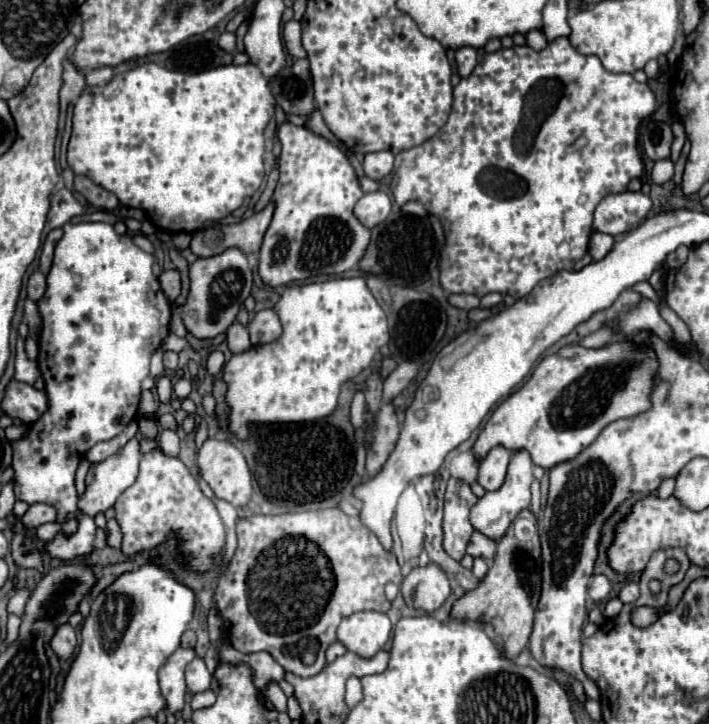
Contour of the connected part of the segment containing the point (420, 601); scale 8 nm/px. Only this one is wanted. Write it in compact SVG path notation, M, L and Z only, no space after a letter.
M437 564L413 568L401 582L401 594L411 608L435 612L451 594L449 580Z

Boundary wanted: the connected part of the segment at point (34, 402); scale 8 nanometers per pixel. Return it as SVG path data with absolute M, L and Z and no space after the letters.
M11 380L5 388L1 410L11 418L33 424L47 410L47 396L45 392L39 392L29 384Z

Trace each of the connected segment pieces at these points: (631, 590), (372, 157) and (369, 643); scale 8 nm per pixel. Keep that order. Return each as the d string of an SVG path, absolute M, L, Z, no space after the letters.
M635 582L625 584L623 590L619 592L619 600L621 600L623 604L627 604L627 602L635 602L637 598L639 598L639 586L637 586Z
M387 150L365 154L365 160L363 160L365 176L369 176L373 180L385 178L393 170L393 160L395 160L395 156L391 152L387 152Z
M355 612L341 620L337 640L361 658L371 658L391 638L391 620L383 612Z

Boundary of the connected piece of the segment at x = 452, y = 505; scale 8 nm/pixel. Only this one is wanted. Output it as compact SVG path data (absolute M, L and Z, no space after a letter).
M451 478L445 490L445 516L443 516L443 550L453 558L461 560L465 556L467 542L473 534L469 522L469 510L477 502L469 484Z

